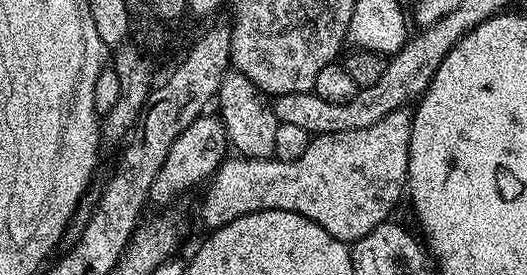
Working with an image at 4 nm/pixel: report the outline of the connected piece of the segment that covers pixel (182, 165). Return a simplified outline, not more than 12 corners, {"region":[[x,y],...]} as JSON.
{"region":[[204,114],[169,146],[150,203],[214,176],[228,152],[226,126]]}

